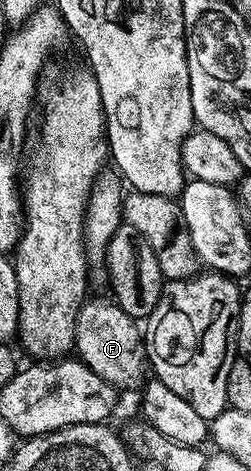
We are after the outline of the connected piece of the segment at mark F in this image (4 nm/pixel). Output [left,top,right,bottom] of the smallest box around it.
[75,299,147,389]

